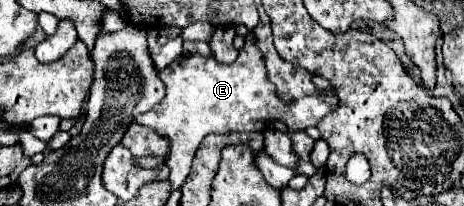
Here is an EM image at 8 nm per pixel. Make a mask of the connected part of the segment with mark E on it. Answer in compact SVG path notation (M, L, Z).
M254 32L246 34L244 44L236 62L220 64L212 56L182 54L168 68L160 72L166 84L166 96L150 112L136 118L138 124L156 130L172 142L170 156L166 160L170 168L170 190L178 190L194 158L194 152L204 136L208 134L230 134L230 132L266 132L278 130L284 134L304 132L316 126L326 114L338 106L336 96L306 96L300 100L284 102L276 96L274 84L268 80L264 56L256 44Z

